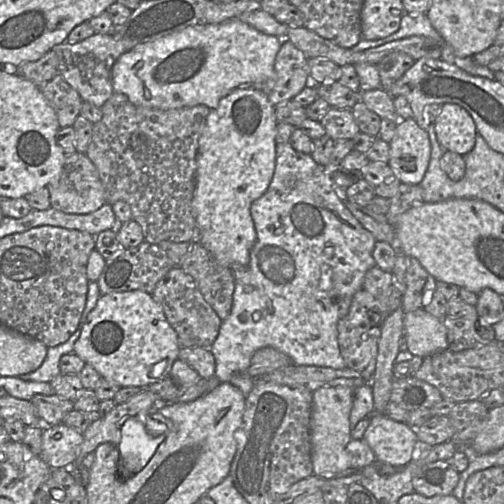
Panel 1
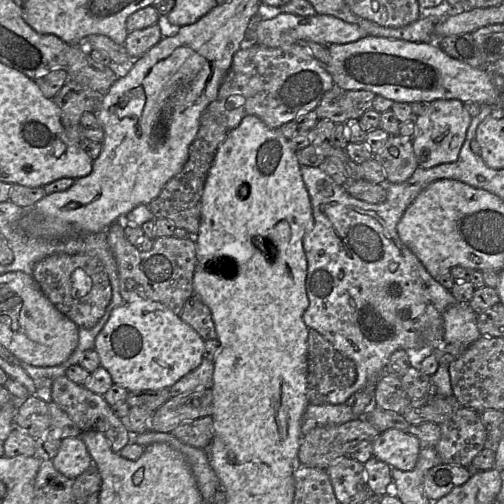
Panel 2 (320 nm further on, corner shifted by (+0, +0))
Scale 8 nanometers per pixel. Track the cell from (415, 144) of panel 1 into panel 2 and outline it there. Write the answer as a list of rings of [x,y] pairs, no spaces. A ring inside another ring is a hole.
[[[460,100],[430,102],[427,110],[414,119],[412,146],[418,167],[429,169],[440,164],[455,162],[459,157],[471,121],[472,116],[464,109],[463,102]]]

